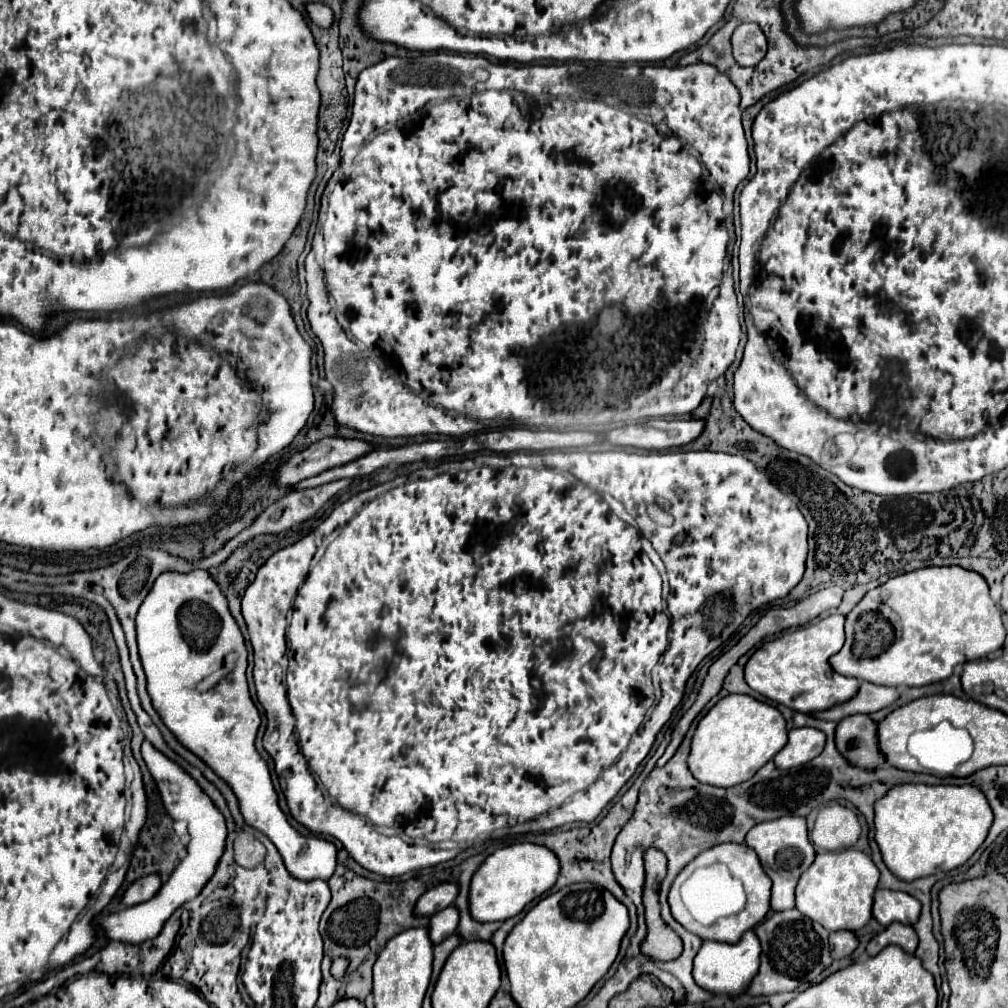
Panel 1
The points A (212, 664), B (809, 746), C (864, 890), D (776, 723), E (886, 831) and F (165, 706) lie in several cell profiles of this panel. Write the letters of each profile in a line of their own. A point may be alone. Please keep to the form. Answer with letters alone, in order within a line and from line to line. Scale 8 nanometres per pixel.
A F
B
C
D
E

